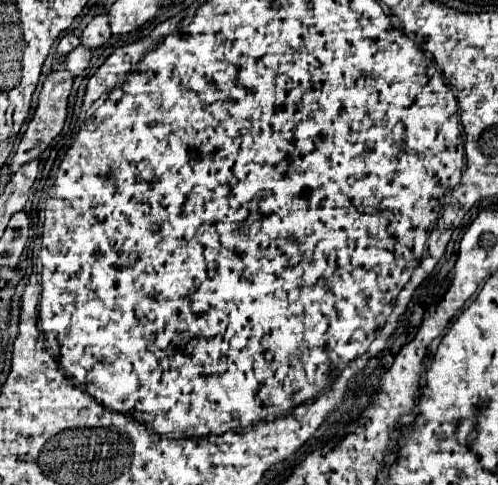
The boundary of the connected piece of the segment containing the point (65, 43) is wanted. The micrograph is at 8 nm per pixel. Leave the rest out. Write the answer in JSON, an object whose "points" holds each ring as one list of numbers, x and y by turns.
{"points":[[67,33,67,35,63,35,63,37,59,39,57,53,59,53,59,55,65,55,65,53,73,51,77,45,79,45,79,39,77,39,73,33]]}

